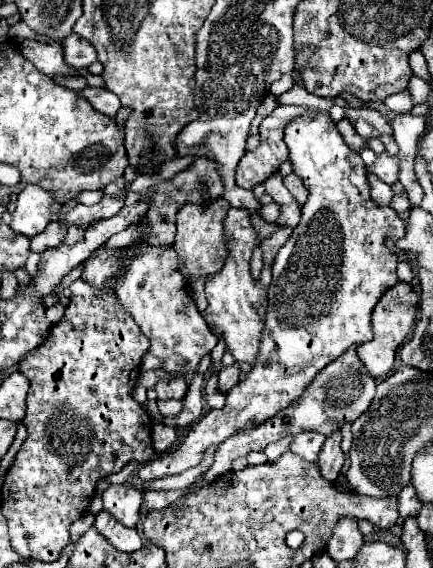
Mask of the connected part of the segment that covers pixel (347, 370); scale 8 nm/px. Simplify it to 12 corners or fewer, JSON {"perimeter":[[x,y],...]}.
{"perimeter":[[355,347],[273,419],[217,447],[205,485],[231,461],[299,431],[333,435],[375,397]]}

